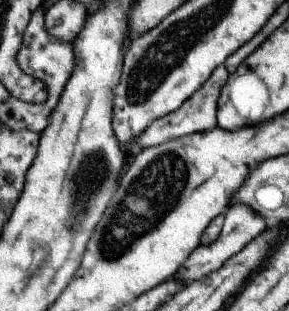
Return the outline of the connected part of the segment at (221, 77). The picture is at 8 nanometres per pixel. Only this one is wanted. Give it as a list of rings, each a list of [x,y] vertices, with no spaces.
[[[223,64],[216,66],[209,78],[189,97],[175,112],[170,112],[163,118],[151,122],[139,136],[135,136],[133,142],[142,149],[157,146],[165,141],[181,138],[197,132],[210,131],[216,125],[217,98],[221,94],[223,84],[227,82],[228,70]]]

